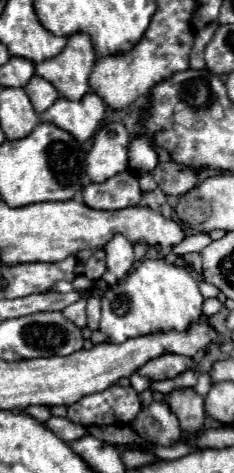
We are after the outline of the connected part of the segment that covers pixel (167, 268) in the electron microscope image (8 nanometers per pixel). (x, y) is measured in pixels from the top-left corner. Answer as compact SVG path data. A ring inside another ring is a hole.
M144 260L136 270L132 270L124 280L120 280L118 284L114 284L114 286L110 286L108 290L104 290L104 294L102 294L102 318L100 318L100 330L110 338L110 342L114 342L114 344L122 344L124 340L128 340L128 338L136 338L136 336L146 336L148 332L170 332L170 330L178 330L178 332L188 332L188 328L196 322L196 320L202 320L202 294L200 294L200 290L198 290L198 282L196 282L196 278L186 270L186 268L182 268L182 266L176 266L176 264L166 264L164 260Z

